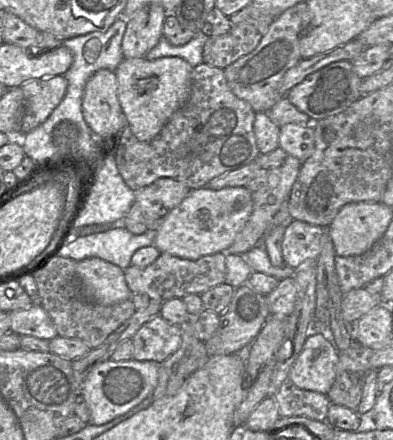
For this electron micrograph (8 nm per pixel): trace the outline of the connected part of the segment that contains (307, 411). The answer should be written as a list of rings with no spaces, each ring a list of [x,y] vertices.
[[[290,378],[282,383],[281,387],[275,395],[269,395],[268,397],[274,397],[274,400],[277,402],[280,417],[306,416],[310,419],[318,421],[327,421],[327,413],[331,404],[327,394],[301,389],[296,386]]]

